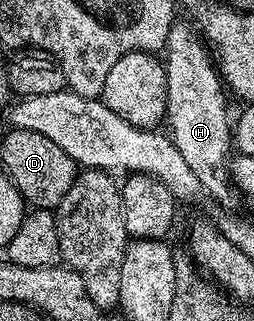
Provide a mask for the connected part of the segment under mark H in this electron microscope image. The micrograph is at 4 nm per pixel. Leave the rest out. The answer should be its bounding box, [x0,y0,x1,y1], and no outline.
[164,22,232,200]

